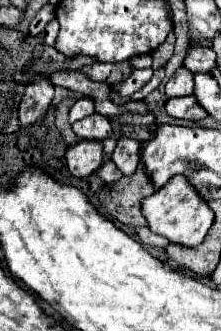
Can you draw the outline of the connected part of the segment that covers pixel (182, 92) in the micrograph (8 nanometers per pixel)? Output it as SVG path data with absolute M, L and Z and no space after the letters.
M181 66L175 74L173 74L173 78L165 84L165 94L167 94L167 98L173 98L173 96L191 96L193 94L193 86L195 86L195 82L193 82L193 72L191 70L187 70L185 66Z

